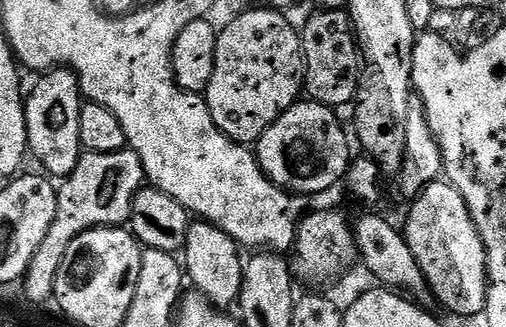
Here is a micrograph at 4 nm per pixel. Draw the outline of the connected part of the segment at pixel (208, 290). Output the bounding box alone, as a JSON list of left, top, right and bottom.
[182,221,245,309]

